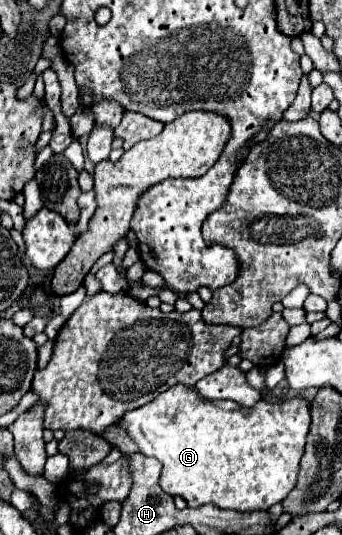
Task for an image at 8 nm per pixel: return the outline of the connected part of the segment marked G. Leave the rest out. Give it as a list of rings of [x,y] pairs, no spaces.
[[[175,385],[161,393],[151,403],[123,415],[127,435],[139,447],[139,453],[161,461],[161,489],[169,495],[181,495],[189,507],[213,503],[221,509],[233,511],[265,511],[289,495],[297,481],[299,459],[305,451],[305,437],[309,433],[311,415],[309,401],[293,397],[279,403],[265,399],[253,407],[241,407],[235,401],[209,401],[197,389]]]

